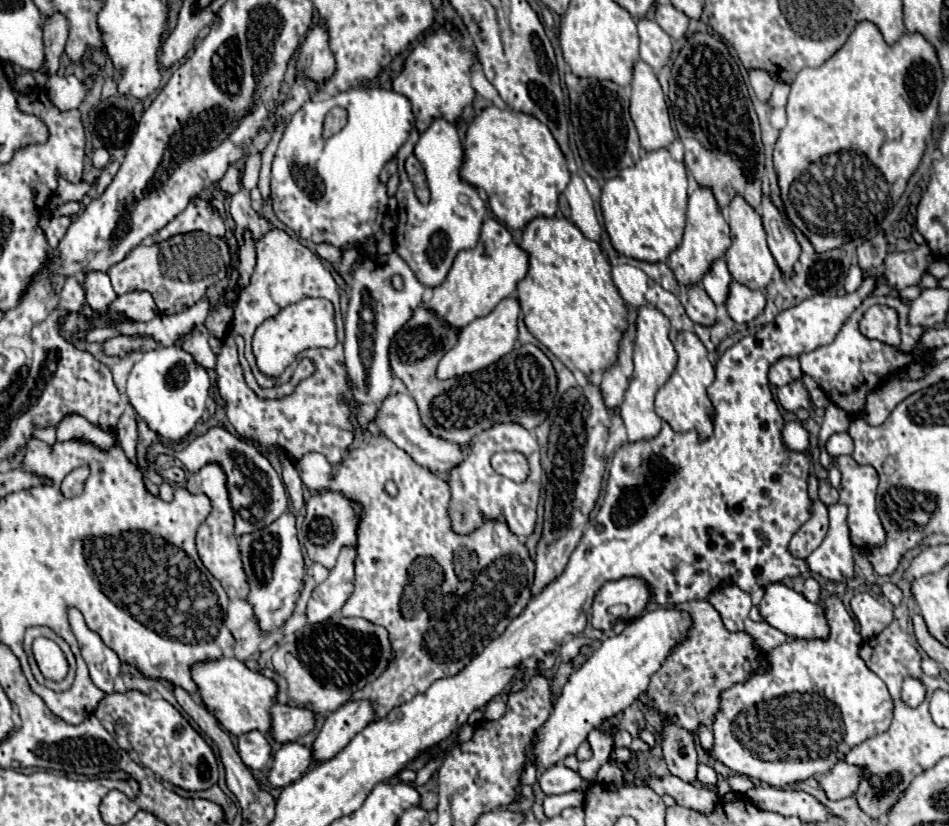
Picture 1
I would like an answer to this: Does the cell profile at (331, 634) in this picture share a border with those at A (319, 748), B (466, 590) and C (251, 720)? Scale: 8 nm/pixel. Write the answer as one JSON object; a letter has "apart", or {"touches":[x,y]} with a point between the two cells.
{"A":{"touches":[337,708]},"B":{"touches":[389,641]},"C":{"touches":[273,681]}}

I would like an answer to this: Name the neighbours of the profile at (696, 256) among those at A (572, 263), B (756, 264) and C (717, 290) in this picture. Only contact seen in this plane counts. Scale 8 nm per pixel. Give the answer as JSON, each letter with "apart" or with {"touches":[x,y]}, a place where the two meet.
{"A":"apart","B":{"touches":[729,233]},"C":{"touches":[710,268]}}

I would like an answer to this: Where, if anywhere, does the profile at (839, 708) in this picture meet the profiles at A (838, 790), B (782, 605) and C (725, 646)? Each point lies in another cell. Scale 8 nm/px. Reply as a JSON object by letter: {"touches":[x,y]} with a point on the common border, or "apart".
{"A":{"touches":[831,768]},"B":{"touches":[817,639]},"C":{"touches":[740,683]}}

